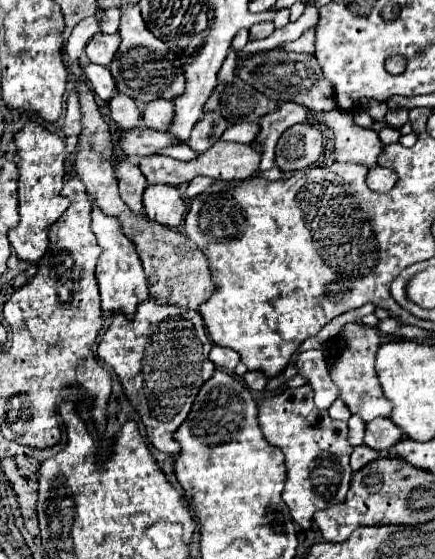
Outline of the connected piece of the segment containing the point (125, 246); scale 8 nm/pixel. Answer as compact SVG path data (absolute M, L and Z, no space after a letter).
M96 206L92 210L92 232L96 234L98 246L102 248L102 254L96 266L96 278L98 278L100 296L102 296L102 310L108 314L124 314L130 318L136 312L138 304L150 298L146 276L140 264L140 258L136 256L136 246L120 232L118 220L110 220L110 216L104 216Z

